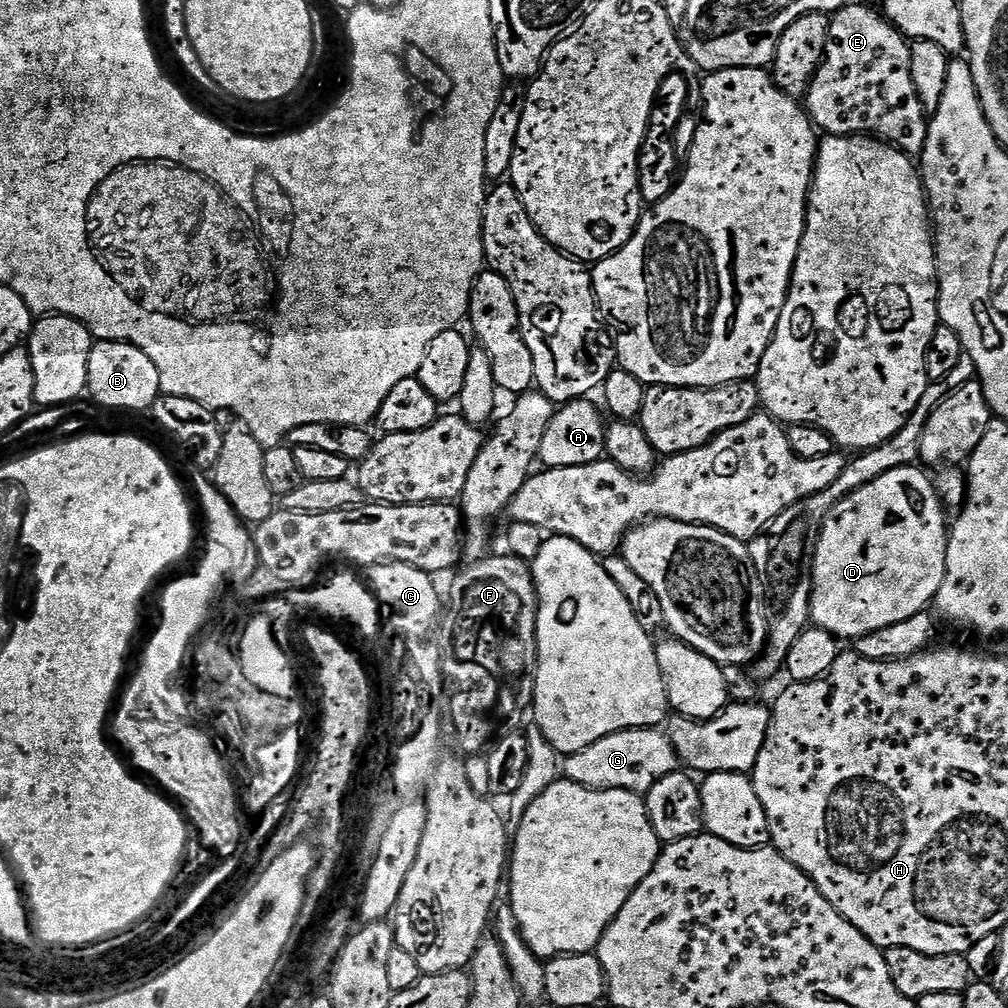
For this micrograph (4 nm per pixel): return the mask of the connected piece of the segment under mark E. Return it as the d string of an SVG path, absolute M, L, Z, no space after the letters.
M849 2L849 4L841 8L839 12L831 17L828 37L826 37L822 43L824 45L824 59L820 61L818 70L810 82L806 97L806 111L810 119L812 119L813 125L815 125L824 136L867 136L869 138L882 140L885 144L890 144L893 148L897 148L899 152L905 152L907 156L913 158L919 157L920 151L926 146L929 117L924 111L922 102L918 102L918 94L914 90L914 80L910 78L910 50L912 49L912 45L908 37L902 35L902 33L885 18L883 11L876 9L875 12L868 4Z

